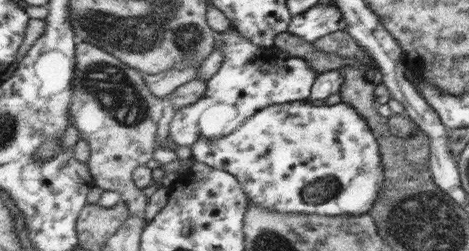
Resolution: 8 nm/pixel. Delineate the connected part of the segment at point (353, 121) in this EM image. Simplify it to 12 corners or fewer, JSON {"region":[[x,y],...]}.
{"region":[[342,101],[268,106],[197,162],[282,214],[358,217],[384,182]]}

